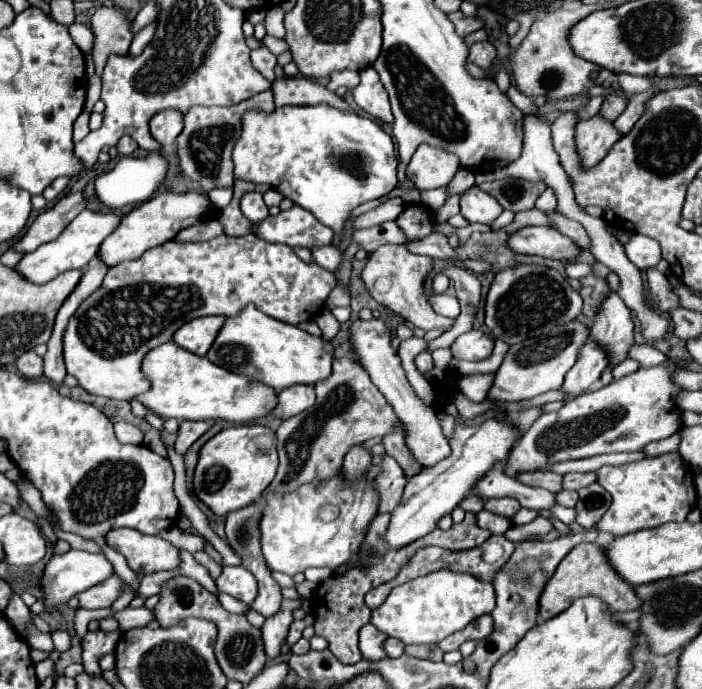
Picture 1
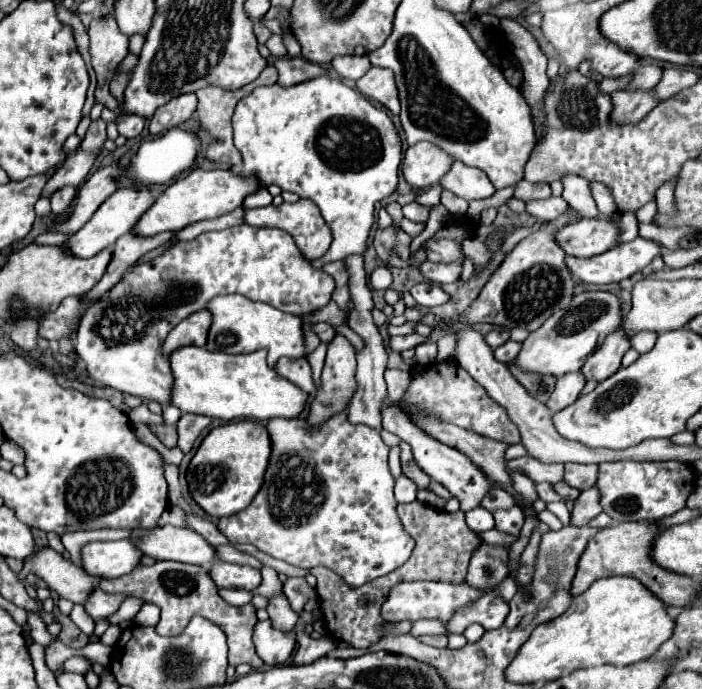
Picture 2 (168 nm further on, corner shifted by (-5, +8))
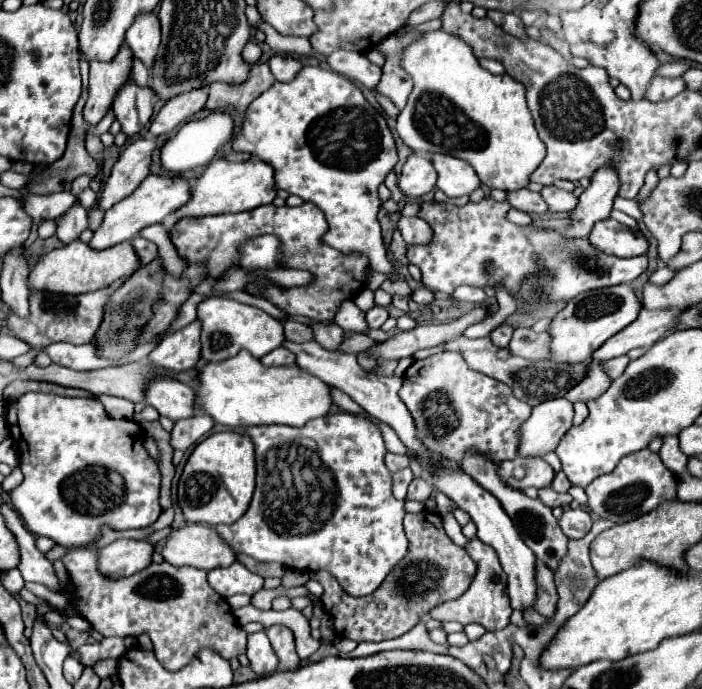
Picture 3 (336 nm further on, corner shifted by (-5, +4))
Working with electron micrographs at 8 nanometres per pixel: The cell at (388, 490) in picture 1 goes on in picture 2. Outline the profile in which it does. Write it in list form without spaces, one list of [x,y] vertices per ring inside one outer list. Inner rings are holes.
[[[400,475],[396,479],[396,487],[394,487],[394,495],[398,503],[410,503],[416,499],[416,485],[412,479],[408,479],[406,475]]]

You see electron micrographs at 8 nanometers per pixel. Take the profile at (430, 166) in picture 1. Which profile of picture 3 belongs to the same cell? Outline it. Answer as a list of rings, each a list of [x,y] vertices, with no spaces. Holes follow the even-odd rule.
[[[412,153],[398,177],[398,189],[410,199],[420,199],[434,191],[434,187],[436,169],[432,169],[432,161],[428,161],[428,155]]]

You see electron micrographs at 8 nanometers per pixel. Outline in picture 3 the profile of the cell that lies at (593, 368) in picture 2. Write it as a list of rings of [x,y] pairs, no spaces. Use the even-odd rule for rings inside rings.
[[[590,363],[590,369],[588,369],[588,375],[582,383],[578,383],[574,389],[570,389],[566,393],[566,399],[576,403],[576,401],[592,401],[596,397],[600,397],[606,389],[610,387],[610,379],[608,375],[602,371],[600,363]]]

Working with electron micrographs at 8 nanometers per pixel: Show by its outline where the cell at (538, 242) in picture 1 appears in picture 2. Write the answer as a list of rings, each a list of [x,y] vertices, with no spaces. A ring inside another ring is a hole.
[[[574,221],[556,231],[556,243],[572,257],[594,257],[614,247],[618,229],[614,221]]]

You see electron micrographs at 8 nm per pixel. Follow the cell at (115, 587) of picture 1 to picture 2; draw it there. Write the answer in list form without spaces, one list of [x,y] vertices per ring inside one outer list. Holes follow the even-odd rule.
[[[50,547],[36,551],[36,555],[24,563],[24,571],[44,579],[52,591],[72,603],[86,603],[100,583],[98,577],[86,575],[80,567]]]

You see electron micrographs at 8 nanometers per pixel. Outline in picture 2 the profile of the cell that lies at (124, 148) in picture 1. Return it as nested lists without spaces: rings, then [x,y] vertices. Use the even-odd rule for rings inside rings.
[[[122,115],[118,121],[118,133],[124,135],[126,139],[132,139],[132,137],[138,137],[144,129],[144,119],[142,117],[136,117],[136,115]]]

